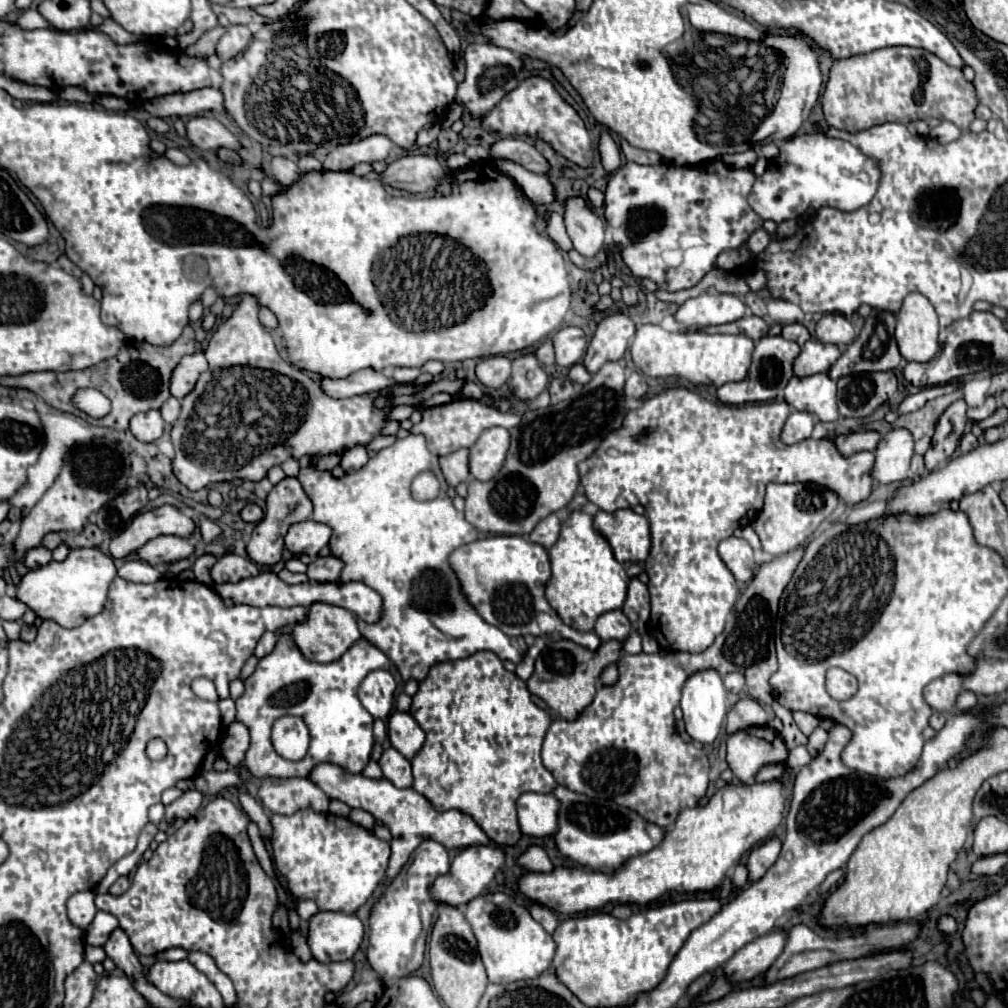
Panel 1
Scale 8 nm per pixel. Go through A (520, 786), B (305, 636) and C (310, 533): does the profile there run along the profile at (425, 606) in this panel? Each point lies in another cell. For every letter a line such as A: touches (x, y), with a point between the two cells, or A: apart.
A: touches (463, 658)
B: touches (357, 626)
C: touches (327, 525)

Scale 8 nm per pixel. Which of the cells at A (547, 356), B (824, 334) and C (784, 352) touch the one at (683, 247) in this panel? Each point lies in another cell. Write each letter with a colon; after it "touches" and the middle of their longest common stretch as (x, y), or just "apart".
A: apart
B: apart
C: apart

